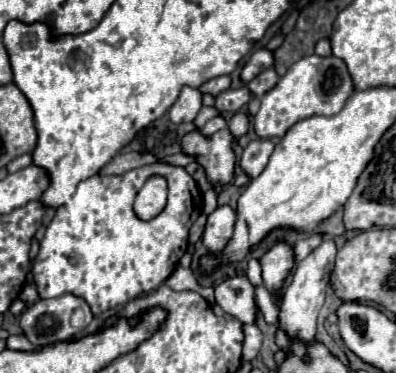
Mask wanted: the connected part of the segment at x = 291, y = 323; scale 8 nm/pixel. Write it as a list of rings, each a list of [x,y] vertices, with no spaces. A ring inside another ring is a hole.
[[[323,240],[319,248],[315,248],[307,258],[303,258],[297,264],[297,270],[293,274],[293,282],[285,292],[283,304],[279,308],[279,322],[281,328],[293,336],[303,340],[305,344],[311,344],[315,340],[315,326],[317,326],[317,314],[319,308],[325,302],[325,288],[329,284],[329,276],[333,272],[333,264],[335,264],[335,254],[337,254],[337,246],[333,240]]]

